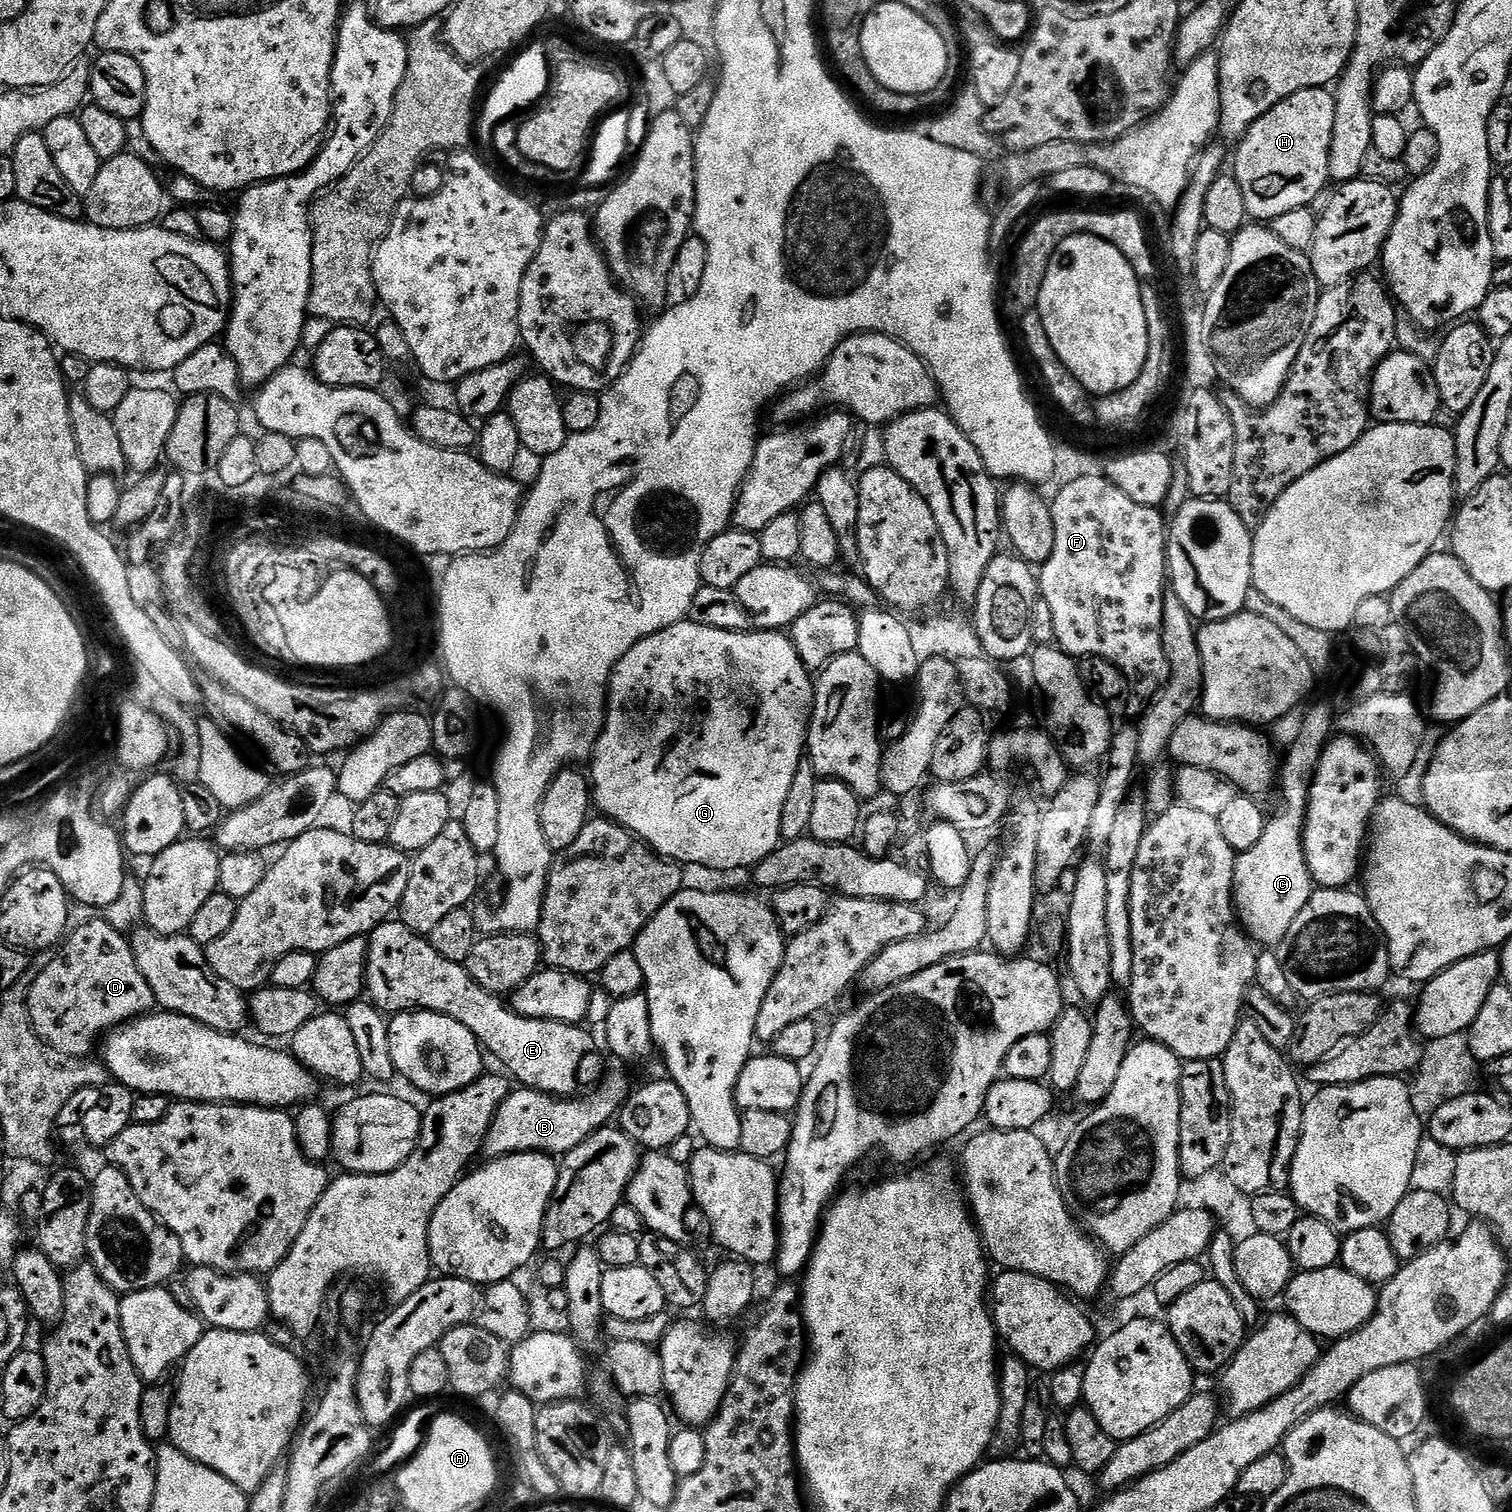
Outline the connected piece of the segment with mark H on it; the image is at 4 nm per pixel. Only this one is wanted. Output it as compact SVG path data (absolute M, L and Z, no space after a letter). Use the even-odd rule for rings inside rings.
M1328 88L1298 90L1262 114L1239 141L1234 175L1253 221L1271 222L1278 214L1315 205L1324 187L1329 187L1335 105L1335 95Z

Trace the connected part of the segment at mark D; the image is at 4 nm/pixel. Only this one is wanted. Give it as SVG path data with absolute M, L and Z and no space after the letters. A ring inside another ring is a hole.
M104 921L91 922L88 926L73 931L63 941L63 948L64 952L57 951L52 956L50 966L46 966L46 970L38 974L34 986L28 988L28 1013L36 1033L55 1052L69 1058L88 1058L91 1057L96 1039L98 1044L101 1037L120 1025L149 1015L157 1007L157 1002L146 978L142 978L142 970L138 970L129 937L114 926Z

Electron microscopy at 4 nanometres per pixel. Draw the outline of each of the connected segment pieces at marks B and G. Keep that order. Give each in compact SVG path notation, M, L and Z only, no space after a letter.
M609 1075L591 1094L579 1098L547 1096L523 1086L509 1091L500 1104L492 1128L484 1139L483 1155L488 1158L509 1156L515 1152L547 1152L553 1158L563 1158L580 1143L609 1123L630 1095L624 1076Z
M687 618L666 630L658 630L658 634L650 634L642 642L638 642L618 662L612 671L612 683L606 704L606 719L600 737L596 739L594 755L591 757L592 772L590 784L592 802L601 817L621 824L627 832L634 833L643 840L653 852L681 866L701 864L704 868L713 868L716 872L736 872L739 868L755 869L771 852L776 851L782 843L780 827L782 826L783 807L786 806L786 794L790 794L790 782L794 782L794 774L806 756L806 728L801 724L780 724L777 728L768 728L764 720L760 720L760 695L764 692L764 700L768 704L784 704L788 712L800 708L804 699L811 697L814 684L810 679L809 669L800 661L800 655L792 645L791 639L783 631L766 632L749 630L731 632L730 630L714 630L710 626L698 626Z

